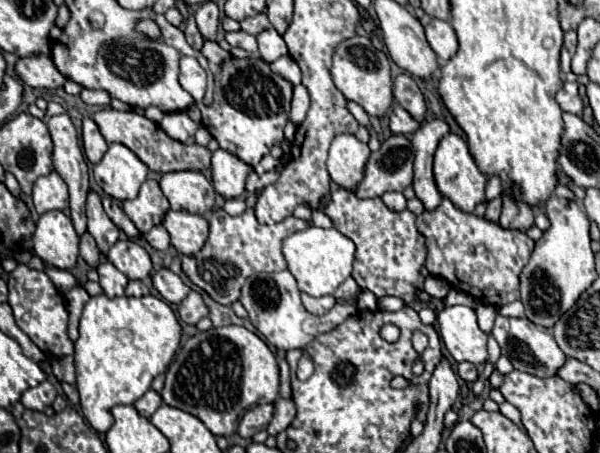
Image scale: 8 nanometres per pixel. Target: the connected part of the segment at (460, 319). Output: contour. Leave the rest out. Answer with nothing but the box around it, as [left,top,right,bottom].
[437,307,487,365]

